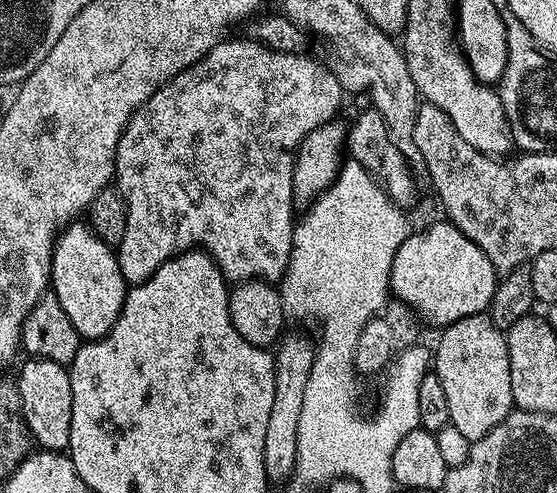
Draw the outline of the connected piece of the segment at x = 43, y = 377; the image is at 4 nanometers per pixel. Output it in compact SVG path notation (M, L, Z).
M25 359L18 371L18 383L22 394L22 410L32 431L33 441L49 452L64 452L70 442L70 414L74 406L74 394L70 390L68 368L49 360Z

